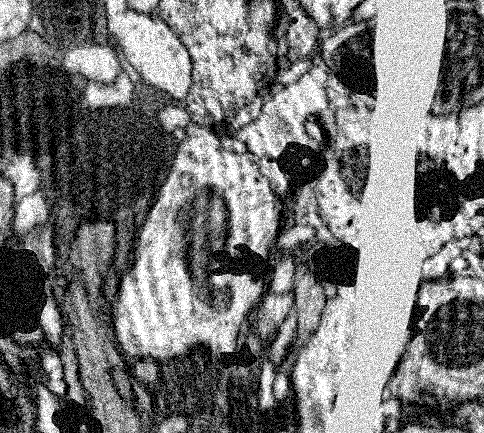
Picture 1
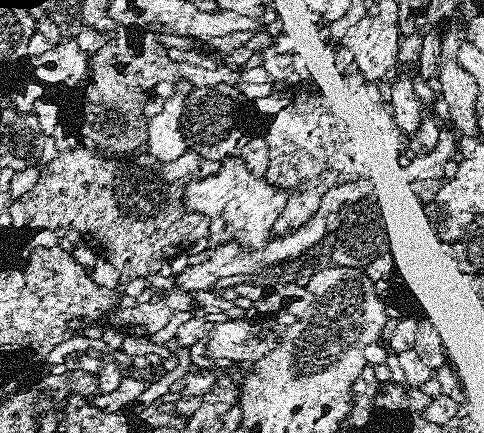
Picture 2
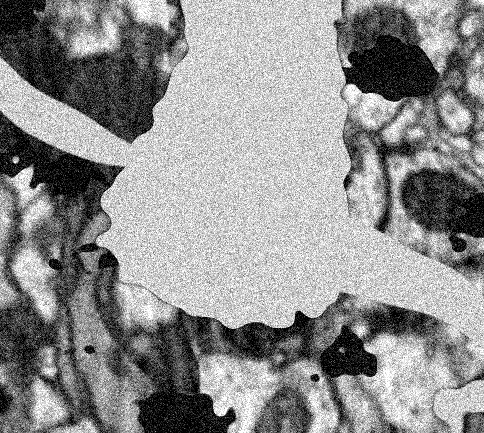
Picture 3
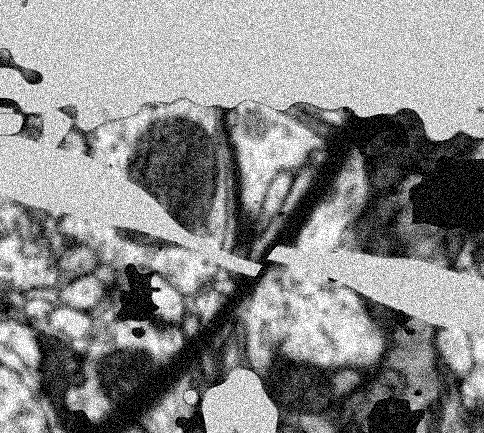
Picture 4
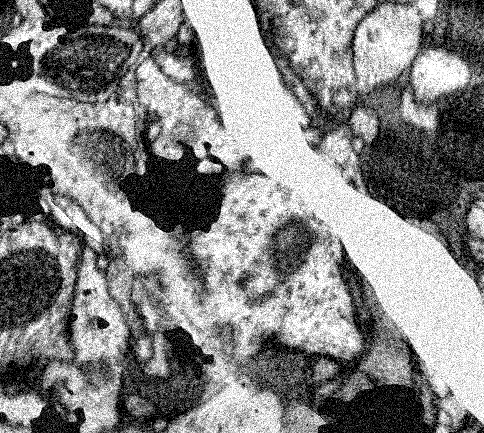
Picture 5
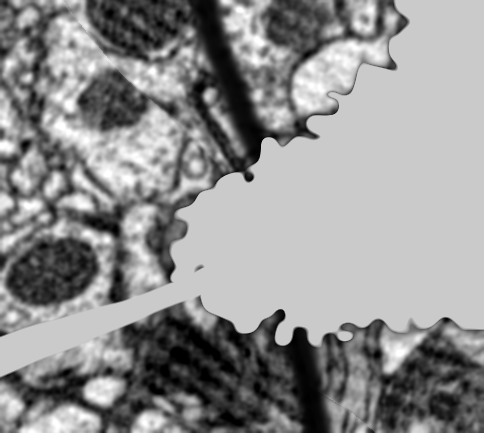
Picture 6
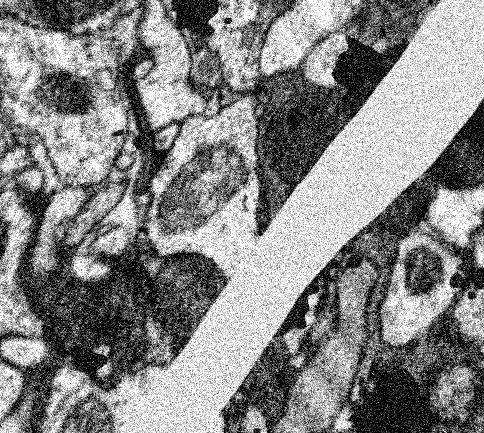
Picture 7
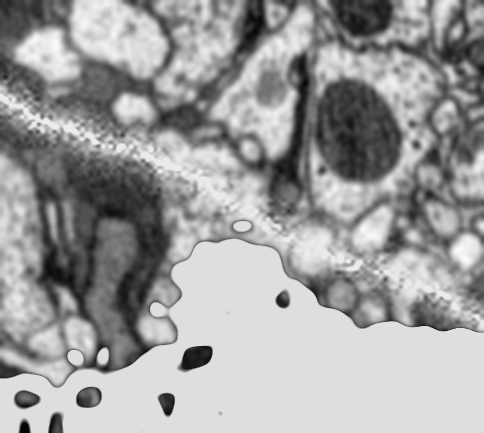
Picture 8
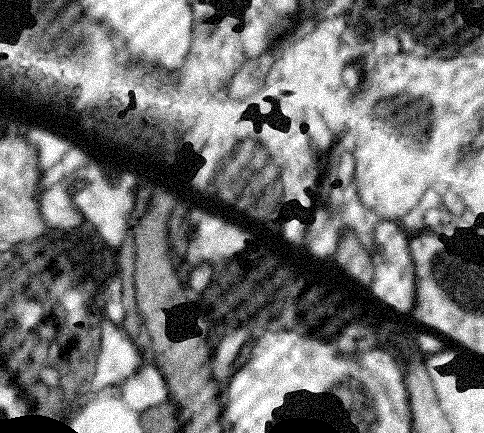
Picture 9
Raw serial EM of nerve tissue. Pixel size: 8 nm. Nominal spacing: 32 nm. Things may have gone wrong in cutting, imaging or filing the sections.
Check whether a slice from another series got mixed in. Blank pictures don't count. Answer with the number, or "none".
2

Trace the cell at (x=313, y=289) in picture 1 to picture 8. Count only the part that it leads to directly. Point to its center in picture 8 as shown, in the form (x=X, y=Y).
(x=341, y=295)

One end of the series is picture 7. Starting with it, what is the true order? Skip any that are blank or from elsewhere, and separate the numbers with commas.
7, 6, 9, 3, 1, 5, 4, 8

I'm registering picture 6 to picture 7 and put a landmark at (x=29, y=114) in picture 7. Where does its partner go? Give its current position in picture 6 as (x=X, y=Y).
(x=69, y=129)

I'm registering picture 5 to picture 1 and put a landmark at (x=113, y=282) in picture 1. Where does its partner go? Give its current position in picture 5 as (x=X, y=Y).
(x=356, y=297)

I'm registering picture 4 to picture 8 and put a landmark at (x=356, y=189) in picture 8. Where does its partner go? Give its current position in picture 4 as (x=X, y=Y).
(x=175, y=257)

